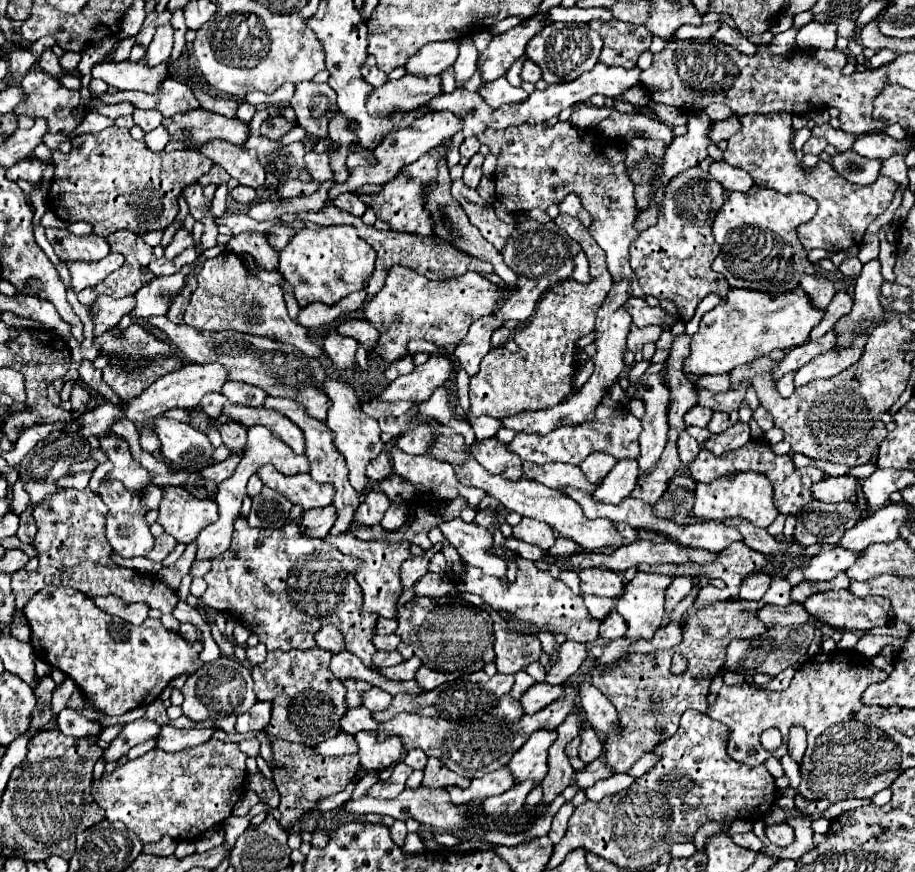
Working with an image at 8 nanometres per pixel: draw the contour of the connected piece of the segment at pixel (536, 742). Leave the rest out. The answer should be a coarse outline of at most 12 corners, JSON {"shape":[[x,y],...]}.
{"shape":[[536,730],[512,756],[518,782],[542,782],[556,732]]}

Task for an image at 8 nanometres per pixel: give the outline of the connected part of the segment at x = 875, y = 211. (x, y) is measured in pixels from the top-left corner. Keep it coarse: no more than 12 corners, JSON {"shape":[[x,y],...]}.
{"shape":[[790,114],[740,116],[724,160],[756,186],[808,194],[806,250],[862,244],[896,182],[858,186],[828,162],[804,170]]}

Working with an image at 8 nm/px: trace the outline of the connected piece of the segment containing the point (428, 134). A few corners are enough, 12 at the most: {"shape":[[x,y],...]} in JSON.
{"shape":[[430,112],[388,134],[378,164],[354,168],[332,198],[386,184],[404,166],[464,128],[462,118]]}

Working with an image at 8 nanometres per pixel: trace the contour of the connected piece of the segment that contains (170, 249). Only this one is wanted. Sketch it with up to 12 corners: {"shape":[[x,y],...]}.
{"shape":[[180,228],[166,246],[164,258],[182,254],[194,246],[190,230]]}

